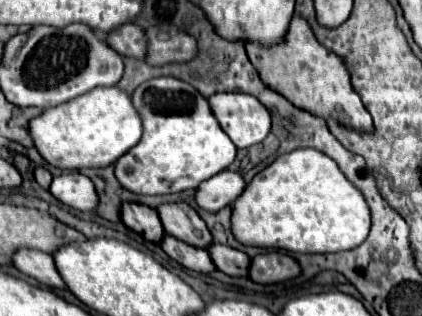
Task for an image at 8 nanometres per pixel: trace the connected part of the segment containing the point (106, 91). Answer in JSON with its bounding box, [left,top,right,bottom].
[29,86,143,168]

